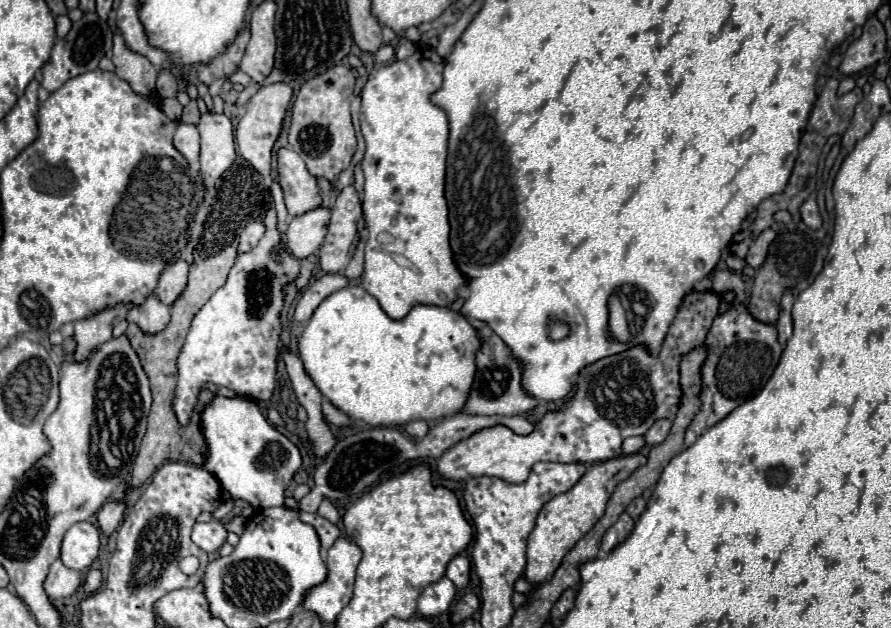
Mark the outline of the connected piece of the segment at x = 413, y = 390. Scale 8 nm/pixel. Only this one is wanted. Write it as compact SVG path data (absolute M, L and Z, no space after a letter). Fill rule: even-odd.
M346 286L338 292L334 292L332 296L328 296L312 314L310 322L306 324L304 332L300 334L298 340L298 354L304 362L304 368L308 372L308 376L314 380L314 384L318 386L318 390L336 406L340 408L348 418L356 418L362 420L370 426L404 426L412 420L440 420L446 418L450 414L458 414L460 412L460 404L464 404L464 396L468 396L468 388L472 388L472 376L476 376L476 352L480 350L482 340L478 336L478 330L470 326L470 322L460 316L458 312L450 310L450 308L440 308L440 306L414 306L410 310L410 314L404 320L392 320L386 316L386 312L380 308L378 300L368 294L362 286Z

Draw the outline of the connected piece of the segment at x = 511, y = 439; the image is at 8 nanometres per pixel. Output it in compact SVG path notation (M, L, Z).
M690 292L674 318L658 356L652 356L646 350L646 344L636 344L620 354L588 364L588 368L578 372L576 392L570 400L564 402L560 410L546 412L528 436L520 436L502 424L484 428L484 432L476 432L476 436L468 436L468 440L460 440L460 444L444 452L438 460L438 472L452 480L464 480L466 476L496 476L518 484L528 478L532 464L540 460L602 462L620 456L622 452L618 450L624 438L642 436L656 420L674 418L682 400L680 358L702 346L712 320L718 314L718 306L720 296L716 292Z

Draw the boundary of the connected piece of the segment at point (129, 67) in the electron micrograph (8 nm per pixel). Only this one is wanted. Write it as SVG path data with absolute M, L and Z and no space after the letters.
M120 32L114 34L114 56L112 62L116 64L116 74L120 78L126 78L126 82L132 86L134 92L140 94L156 94L154 80L156 80L156 68L150 64L150 60L144 60L144 56L136 56L124 44L124 36Z

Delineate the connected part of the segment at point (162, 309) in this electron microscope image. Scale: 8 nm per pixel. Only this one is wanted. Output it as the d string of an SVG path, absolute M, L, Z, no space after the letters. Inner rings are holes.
M154 294L144 304L134 306L128 312L128 322L140 326L140 330L148 332L148 336L162 332L168 326L168 320L170 320L170 308L164 306Z

